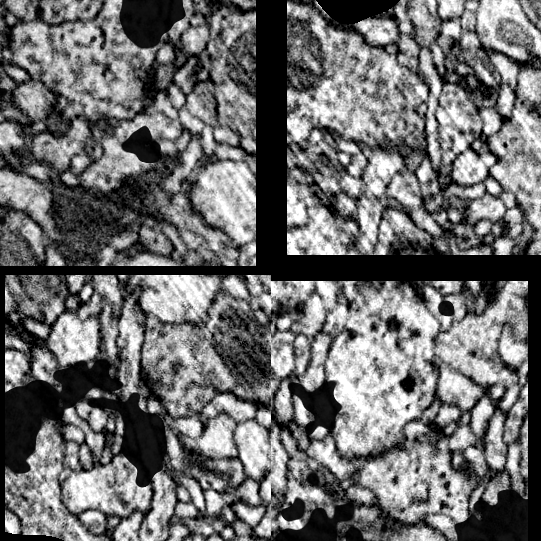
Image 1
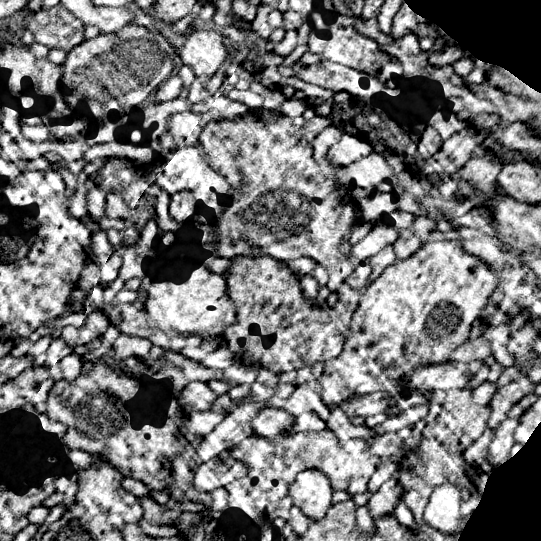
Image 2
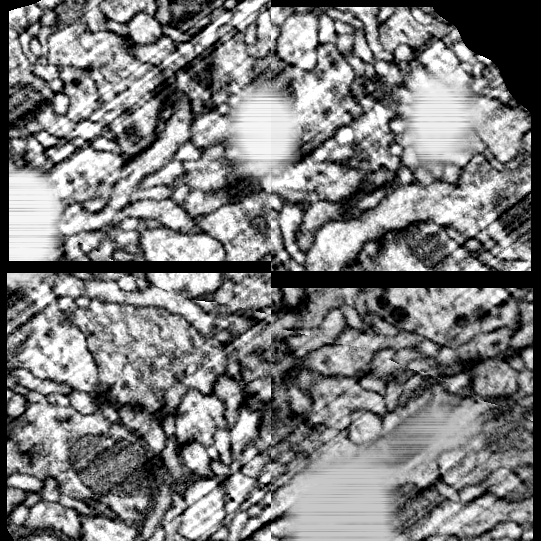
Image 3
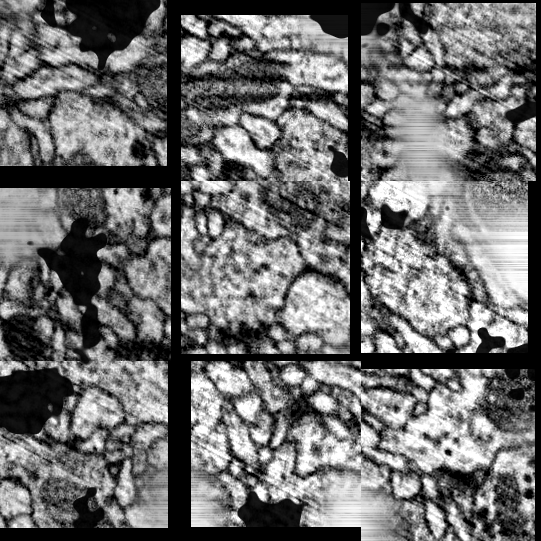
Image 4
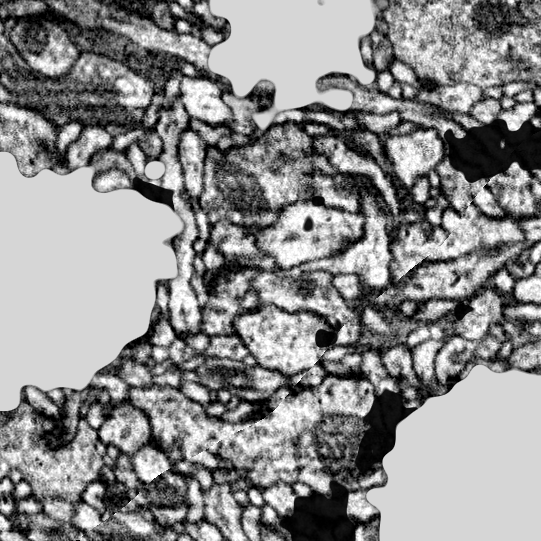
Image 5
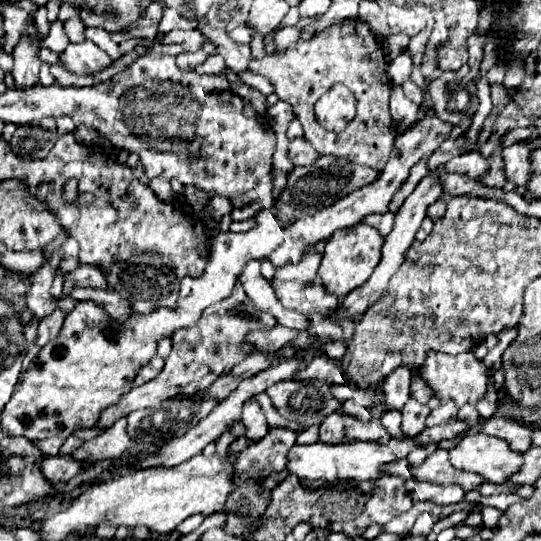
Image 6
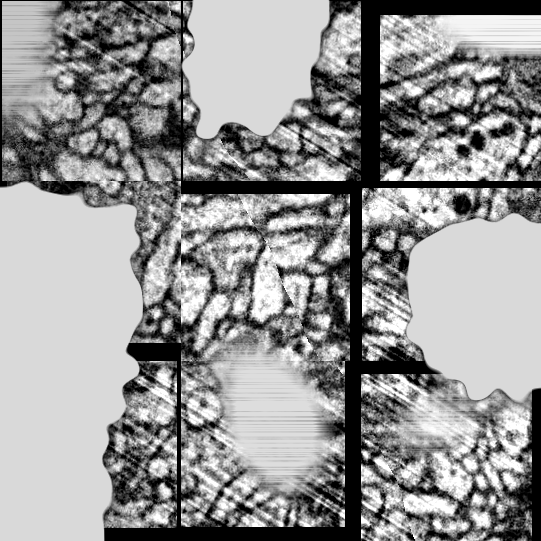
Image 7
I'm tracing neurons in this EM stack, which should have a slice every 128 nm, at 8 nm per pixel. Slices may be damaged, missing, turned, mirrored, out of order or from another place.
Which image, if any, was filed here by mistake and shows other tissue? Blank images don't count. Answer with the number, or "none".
none

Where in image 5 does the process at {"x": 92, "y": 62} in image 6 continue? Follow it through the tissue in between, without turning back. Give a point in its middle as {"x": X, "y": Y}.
{"x": 128, "y": 427}

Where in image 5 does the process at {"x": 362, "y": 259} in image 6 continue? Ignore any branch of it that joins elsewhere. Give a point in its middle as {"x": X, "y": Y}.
{"x": 291, "y": 342}

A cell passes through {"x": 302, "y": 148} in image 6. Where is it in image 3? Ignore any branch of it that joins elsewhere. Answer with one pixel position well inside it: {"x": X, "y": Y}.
{"x": 207, "y": 128}

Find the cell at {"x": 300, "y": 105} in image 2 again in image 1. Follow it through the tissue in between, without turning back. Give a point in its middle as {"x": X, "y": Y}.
{"x": 192, "y": 425}

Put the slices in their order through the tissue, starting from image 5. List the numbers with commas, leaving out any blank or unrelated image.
5, 1, 2, 4, 3, 7, 6

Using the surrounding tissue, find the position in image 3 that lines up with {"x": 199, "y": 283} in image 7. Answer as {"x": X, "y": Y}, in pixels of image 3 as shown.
{"x": 205, "y": 278}

